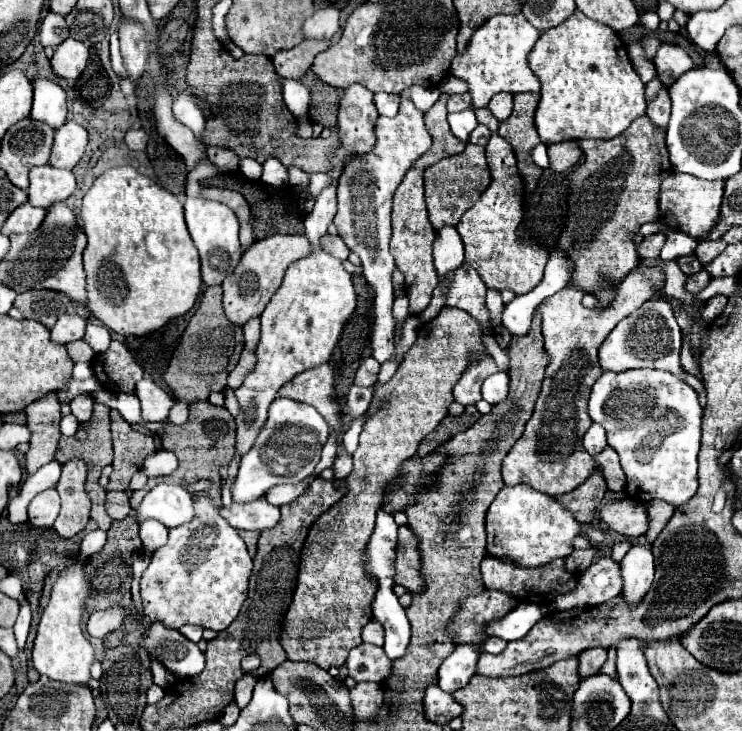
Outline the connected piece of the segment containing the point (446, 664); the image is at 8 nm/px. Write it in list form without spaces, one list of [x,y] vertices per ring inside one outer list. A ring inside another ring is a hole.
[[[458,646],[440,666],[437,674],[438,686],[446,692],[464,688],[474,674],[480,652],[470,646]]]

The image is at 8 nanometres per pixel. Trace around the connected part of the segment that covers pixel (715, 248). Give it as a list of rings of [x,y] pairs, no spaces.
[[[700,240],[694,254],[702,266],[708,266],[724,248],[726,248],[724,240]]]

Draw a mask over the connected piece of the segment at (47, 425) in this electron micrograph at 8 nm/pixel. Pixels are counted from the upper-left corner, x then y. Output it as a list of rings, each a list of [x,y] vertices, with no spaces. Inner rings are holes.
[[[54,392],[38,398],[36,402],[26,406],[28,422],[26,426],[32,432],[30,438],[30,450],[26,452],[26,470],[28,474],[34,474],[40,464],[48,464],[54,460],[56,444],[60,438],[58,420],[60,414],[60,402]]]

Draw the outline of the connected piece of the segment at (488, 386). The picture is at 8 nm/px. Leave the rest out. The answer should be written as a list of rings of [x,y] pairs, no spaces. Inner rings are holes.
[[[496,372],[488,376],[482,384],[482,398],[488,404],[498,404],[508,396],[508,374],[506,372]]]

